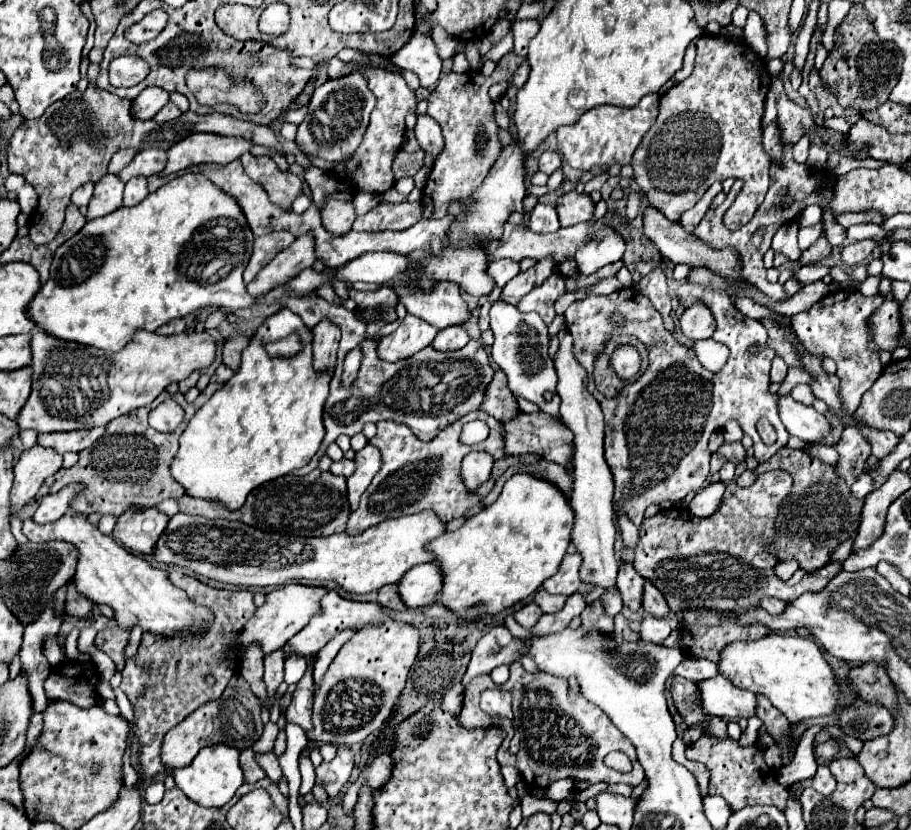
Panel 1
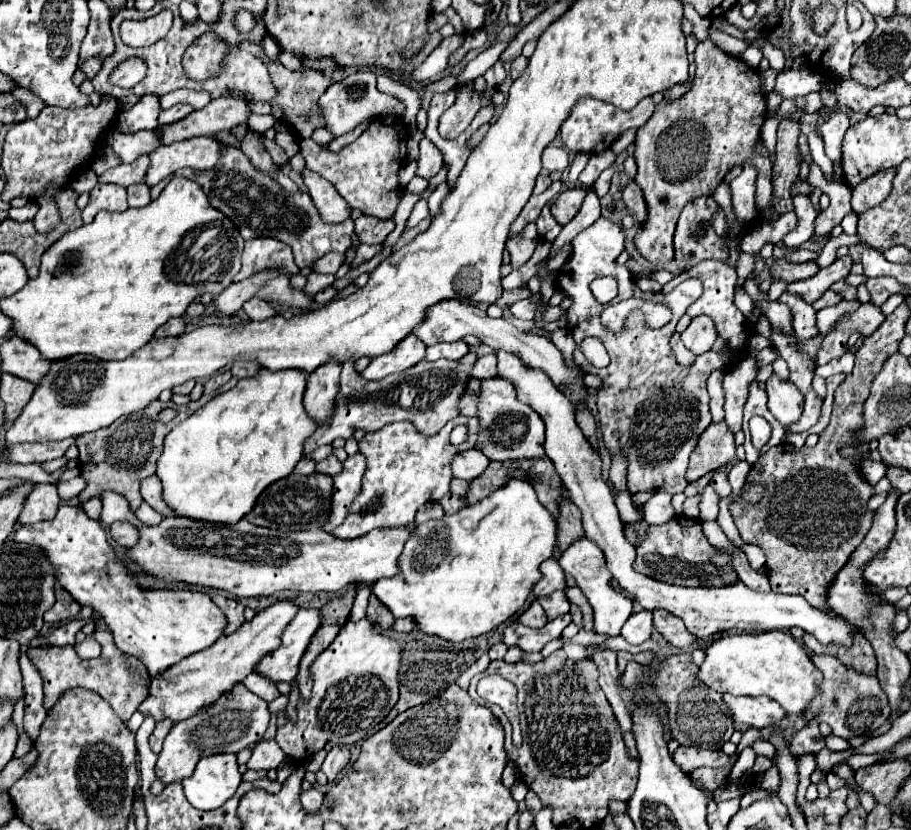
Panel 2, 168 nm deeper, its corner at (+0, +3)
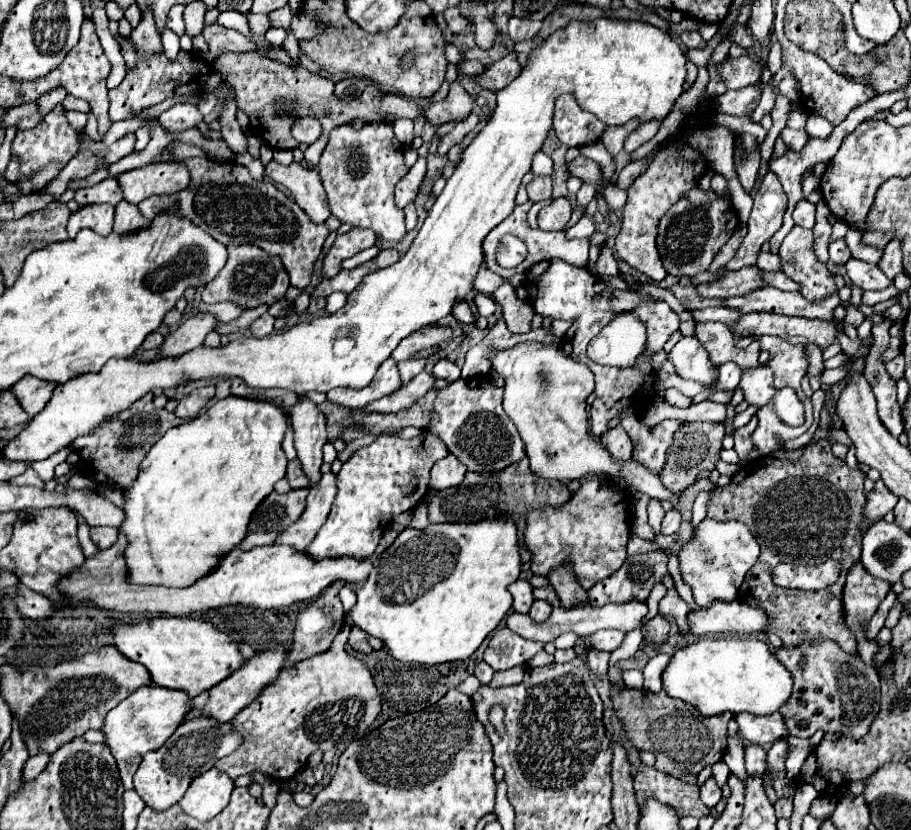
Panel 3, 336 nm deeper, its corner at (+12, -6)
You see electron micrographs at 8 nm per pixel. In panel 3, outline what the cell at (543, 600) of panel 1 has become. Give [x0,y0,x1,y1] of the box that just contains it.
[530,600,552,622]

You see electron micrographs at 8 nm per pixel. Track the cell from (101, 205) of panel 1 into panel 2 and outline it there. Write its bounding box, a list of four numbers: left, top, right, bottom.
[82,183,126,223]

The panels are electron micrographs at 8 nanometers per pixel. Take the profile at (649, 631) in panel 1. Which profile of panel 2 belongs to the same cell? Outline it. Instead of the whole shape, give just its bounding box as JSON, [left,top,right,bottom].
[622,611,652,645]

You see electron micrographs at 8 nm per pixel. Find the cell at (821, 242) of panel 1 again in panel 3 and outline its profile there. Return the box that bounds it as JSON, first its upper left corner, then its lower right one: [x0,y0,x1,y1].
[698,266,768,298]

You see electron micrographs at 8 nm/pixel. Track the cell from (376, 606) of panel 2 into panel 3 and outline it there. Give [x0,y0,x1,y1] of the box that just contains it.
[348,628,372,652]

